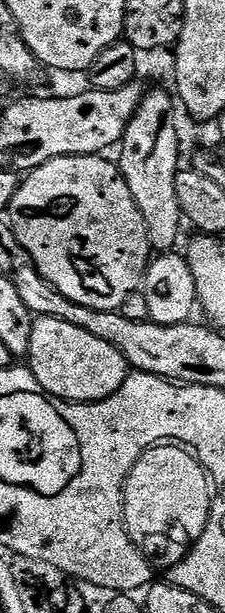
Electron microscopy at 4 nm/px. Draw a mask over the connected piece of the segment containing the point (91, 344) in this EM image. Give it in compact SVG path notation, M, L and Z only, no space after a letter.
M36 317L33 320L26 365L49 395L73 403L105 401L117 393L130 372L122 351L90 335L90 331L74 327L74 323L53 317Z

